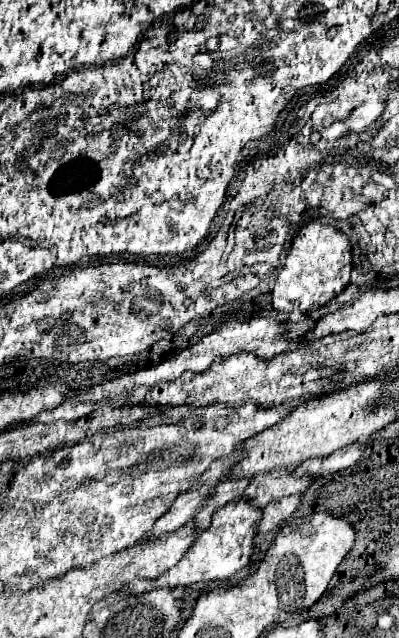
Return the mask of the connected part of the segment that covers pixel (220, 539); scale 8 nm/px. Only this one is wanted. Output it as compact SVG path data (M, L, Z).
M233 500L233 502L225 504L223 508L219 508L213 514L211 526L197 536L193 546L183 554L183 558L173 568L163 572L153 582L127 584L121 592L135 596L135 594L151 592L151 590L157 590L157 588L183 588L183 586L189 586L189 584L195 584L195 582L229 578L231 574L235 574L237 570L241 570L243 566L249 564L249 556L253 554L253 536L255 536L253 524L259 518L261 518L261 510L247 504L245 500Z

